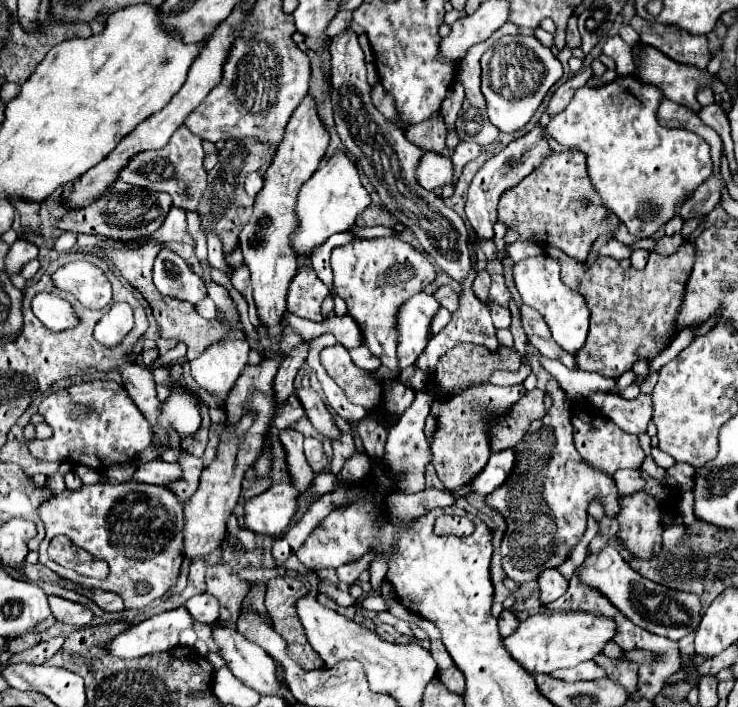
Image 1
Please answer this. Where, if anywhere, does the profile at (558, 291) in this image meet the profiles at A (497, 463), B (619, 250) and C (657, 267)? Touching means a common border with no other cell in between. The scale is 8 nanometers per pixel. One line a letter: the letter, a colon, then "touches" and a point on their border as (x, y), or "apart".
A: apart
B: apart
C: touches (577, 292)

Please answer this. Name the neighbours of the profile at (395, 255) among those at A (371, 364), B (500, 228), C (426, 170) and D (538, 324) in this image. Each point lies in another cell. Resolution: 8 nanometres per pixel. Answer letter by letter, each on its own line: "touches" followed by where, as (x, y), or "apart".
A: touches (371, 353)
B: apart
C: apart
D: apart

